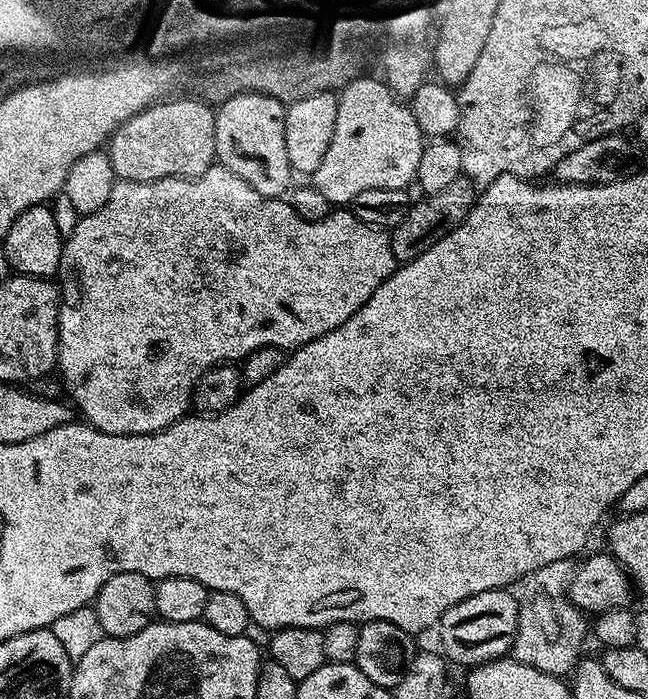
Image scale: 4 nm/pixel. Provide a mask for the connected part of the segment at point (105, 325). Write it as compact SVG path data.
M218 162L195 180L162 178L154 182L134 182L117 179L110 190L110 198L106 198L103 206L81 215L77 220L80 221L73 226L72 233L67 233L60 259L56 363L58 373L64 379L64 388L68 391L67 399L77 413L98 431L119 436L150 434L179 420L189 411L198 378L216 364L243 361L254 350L266 346L295 350L306 342L314 342L314 338L322 338L322 334L330 334L342 326L346 318L353 316L398 267L387 231L362 222L350 210L334 210L321 220L304 220L287 199L258 194L250 182L242 182L238 174L226 170Z

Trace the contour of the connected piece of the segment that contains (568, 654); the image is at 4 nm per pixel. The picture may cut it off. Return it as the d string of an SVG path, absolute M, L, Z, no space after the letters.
M559 560L531 572L518 584L518 630L511 655L526 666L534 666L534 670L561 678L575 669L582 656L584 635L587 637L590 632L589 621L584 621L585 613L575 608L568 597L568 579L573 567L572 560Z

